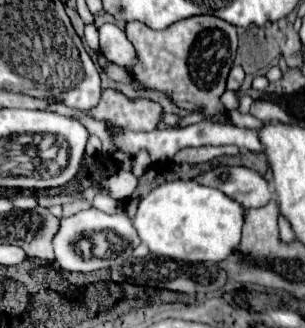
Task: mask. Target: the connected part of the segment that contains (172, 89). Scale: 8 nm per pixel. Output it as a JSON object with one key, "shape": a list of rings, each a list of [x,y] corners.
{"shape":[[[192,16],[186,20],[180,20],[164,30],[152,30],[142,22],[128,22],[126,24],[126,36],[136,48],[138,62],[128,68],[128,74],[132,76],[134,84],[138,88],[150,88],[164,92],[178,108],[184,108],[188,112],[200,112],[206,116],[208,122],[226,122],[226,108],[220,104],[220,96],[226,90],[226,78],[236,58],[236,44],[238,34],[236,28],[216,16]]]}

